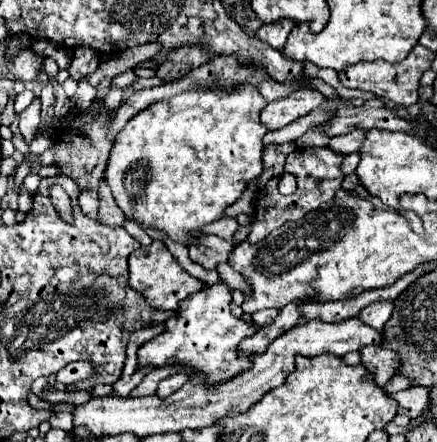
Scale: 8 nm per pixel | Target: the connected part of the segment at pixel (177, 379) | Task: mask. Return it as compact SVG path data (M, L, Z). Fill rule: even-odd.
M172 374L172 376L164 378L164 380L158 384L156 394L158 394L158 396L170 396L170 394L174 394L186 380L188 380L186 374Z

